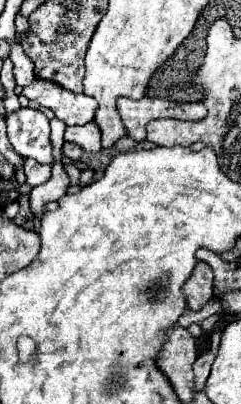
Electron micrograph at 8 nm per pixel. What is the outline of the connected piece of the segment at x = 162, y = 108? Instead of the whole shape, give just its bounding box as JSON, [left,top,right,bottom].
[116,98,206,142]

